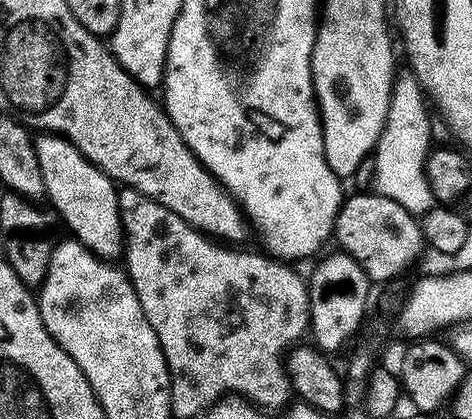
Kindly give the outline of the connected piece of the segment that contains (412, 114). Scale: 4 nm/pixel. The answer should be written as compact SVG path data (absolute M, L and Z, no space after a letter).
M404 69L392 80L390 109L386 113L386 125L376 142L375 194L385 195L411 215L422 216L434 206L431 185L427 179L427 159L432 147L432 119L428 116L429 104L424 91L411 70Z

